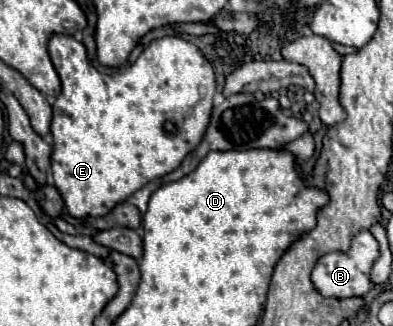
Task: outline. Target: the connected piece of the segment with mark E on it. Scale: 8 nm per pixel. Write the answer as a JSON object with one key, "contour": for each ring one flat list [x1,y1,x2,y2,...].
{"contour":[[54,35,48,51,62,81,62,93,52,107,54,117,50,125,54,135,52,175,72,217,108,215,148,181,174,171,184,157,200,145,212,113,216,77,200,49,180,35,154,39,130,67,114,75,94,69,88,61,86,47,70,35]]}

